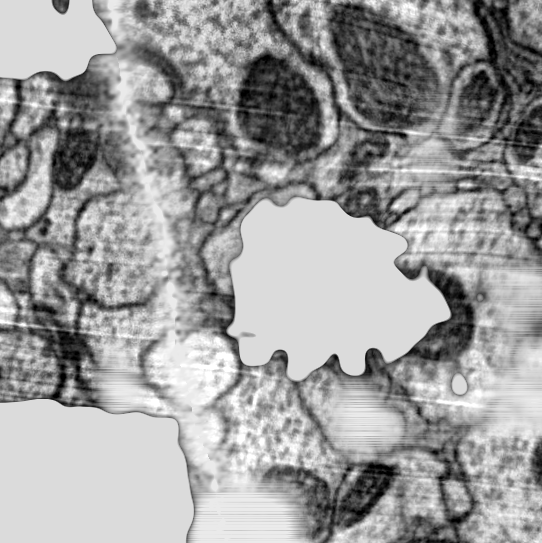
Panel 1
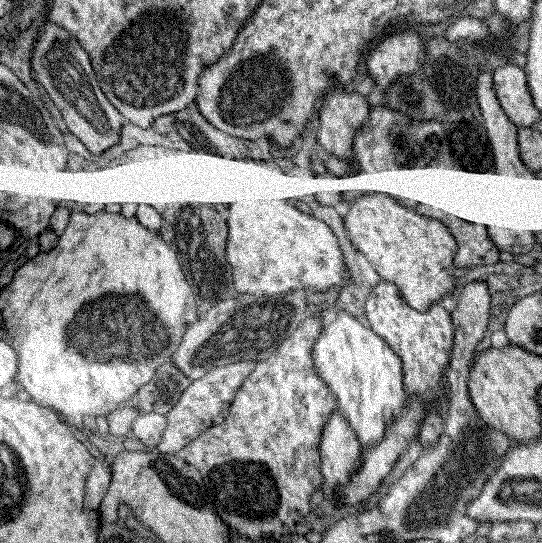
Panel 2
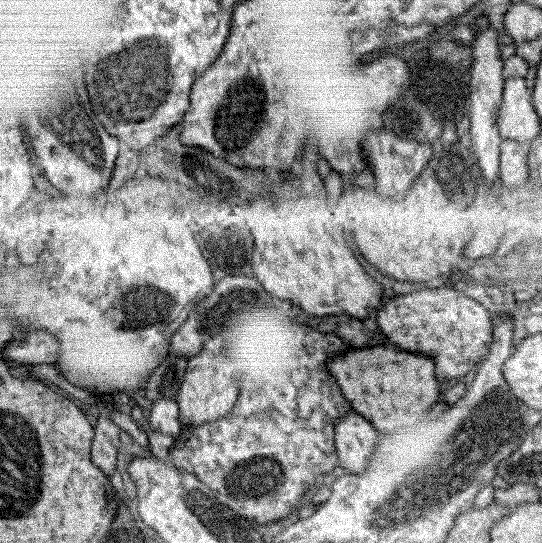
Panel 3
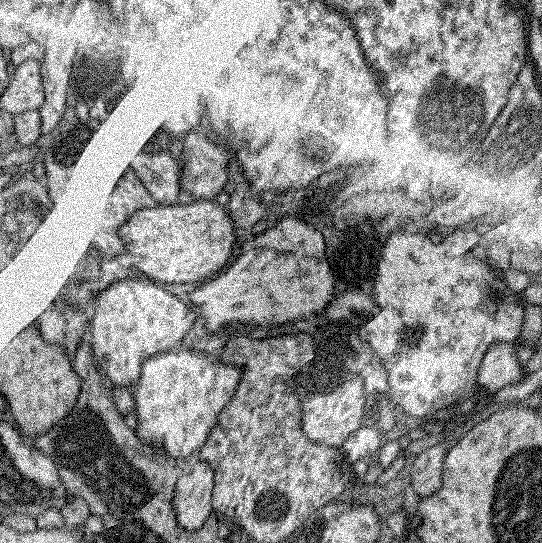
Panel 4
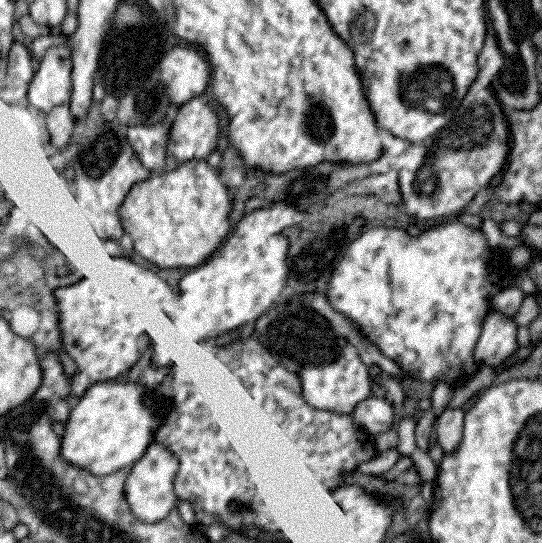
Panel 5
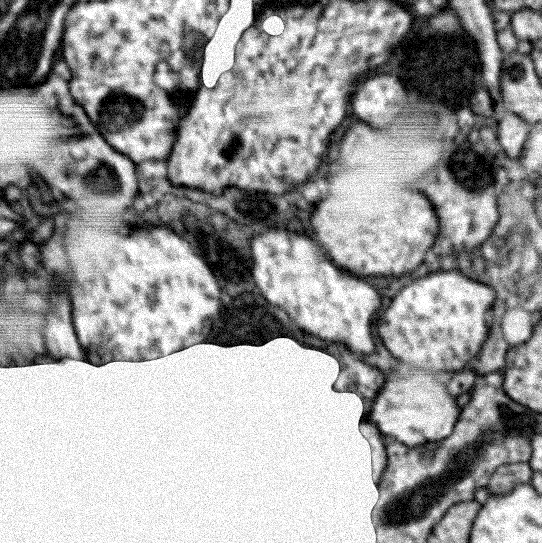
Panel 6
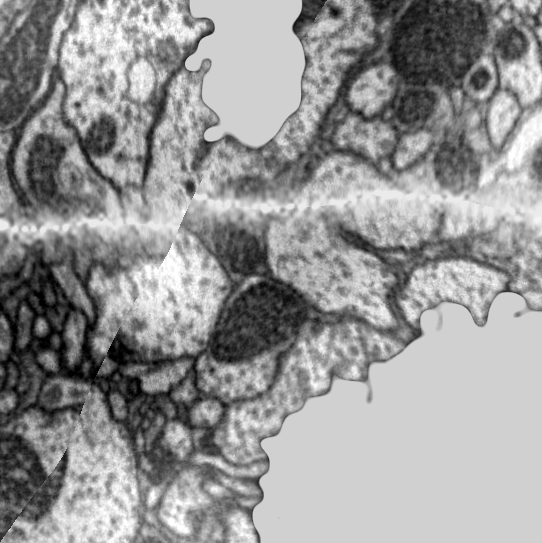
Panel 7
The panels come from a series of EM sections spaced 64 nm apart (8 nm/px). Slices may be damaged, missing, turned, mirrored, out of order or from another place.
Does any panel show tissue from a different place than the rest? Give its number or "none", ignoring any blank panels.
none

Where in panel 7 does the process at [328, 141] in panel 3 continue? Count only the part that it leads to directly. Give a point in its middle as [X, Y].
[374, 138]

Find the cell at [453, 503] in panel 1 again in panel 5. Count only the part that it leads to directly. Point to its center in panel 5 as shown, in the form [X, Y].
[449, 428]

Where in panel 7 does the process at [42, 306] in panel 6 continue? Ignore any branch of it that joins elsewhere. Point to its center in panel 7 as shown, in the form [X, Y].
[42, 328]

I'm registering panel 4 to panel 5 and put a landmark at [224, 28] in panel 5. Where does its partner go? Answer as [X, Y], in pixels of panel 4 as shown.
[235, 68]

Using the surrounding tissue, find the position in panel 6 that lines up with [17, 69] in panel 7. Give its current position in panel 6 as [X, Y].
[16, 55]

